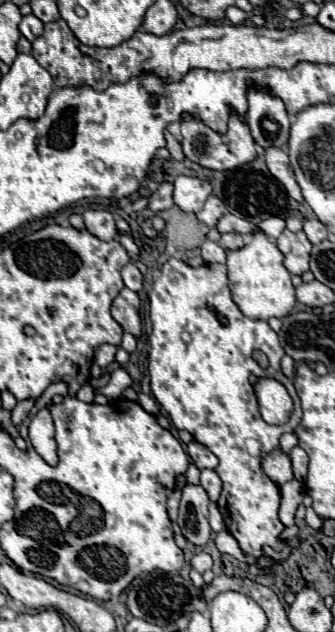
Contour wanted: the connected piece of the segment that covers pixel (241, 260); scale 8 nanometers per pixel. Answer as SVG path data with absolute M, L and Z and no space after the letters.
M255 233L245 247L227 253L229 285L237 307L251 319L271 319L285 317L297 303L295 287L291 283L291 273L283 265L283 253L279 247L265 235Z

